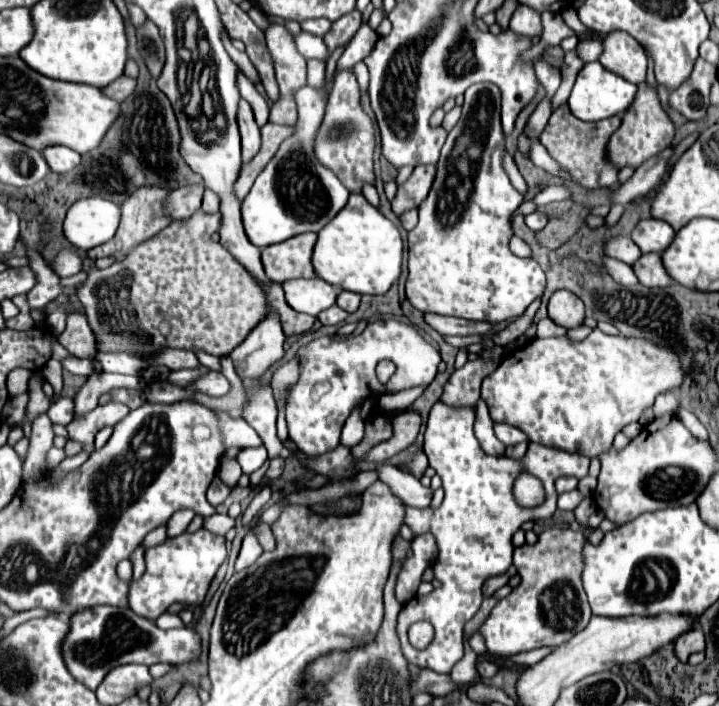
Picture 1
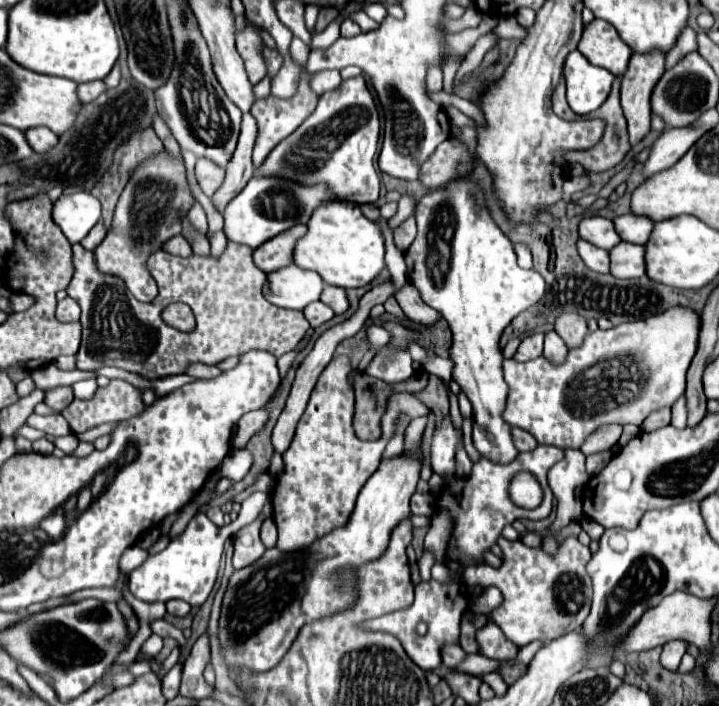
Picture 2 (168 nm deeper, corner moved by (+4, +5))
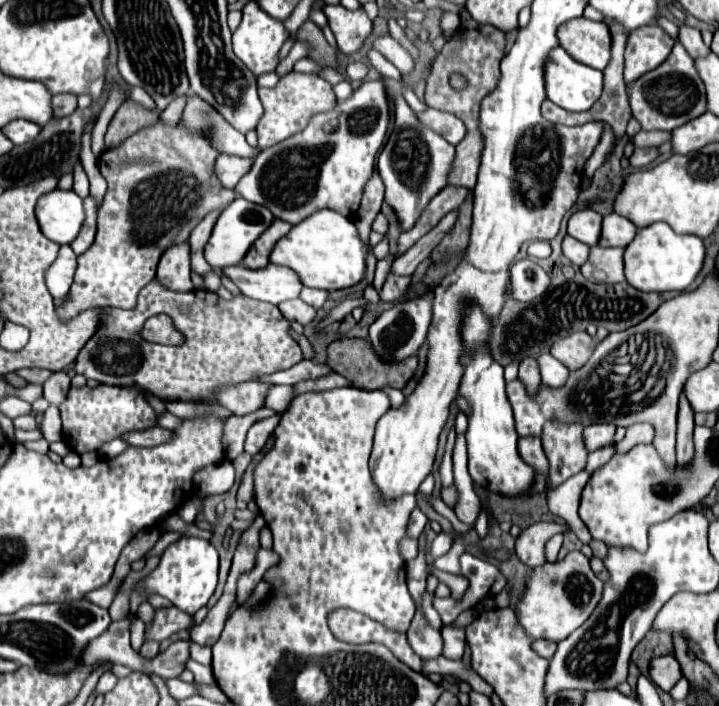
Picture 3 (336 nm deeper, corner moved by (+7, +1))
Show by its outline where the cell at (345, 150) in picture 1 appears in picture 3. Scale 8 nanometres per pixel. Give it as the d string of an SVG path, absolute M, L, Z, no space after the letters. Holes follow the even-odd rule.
M366 81L348 99L338 101L334 109L314 115L304 131L260 151L250 173L240 179L234 191L248 201L268 205L278 219L292 225L318 209L334 209L354 219L364 185L374 173L374 161L386 129L388 101L384 83Z

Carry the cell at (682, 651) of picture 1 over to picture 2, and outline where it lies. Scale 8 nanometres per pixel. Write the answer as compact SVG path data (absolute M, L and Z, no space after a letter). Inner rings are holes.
M671 641L671 643L663 645L663 653L661 653L661 659L659 659L661 665L669 671L677 671L681 657L685 655L685 649L687 649L685 641Z

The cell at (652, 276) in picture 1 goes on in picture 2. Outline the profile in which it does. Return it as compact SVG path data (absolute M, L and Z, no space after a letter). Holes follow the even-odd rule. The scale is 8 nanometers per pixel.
M621 241L621 245L615 245L615 249L609 251L611 257L611 275L619 279L633 279L645 275L645 249L641 245L633 245L627 241Z

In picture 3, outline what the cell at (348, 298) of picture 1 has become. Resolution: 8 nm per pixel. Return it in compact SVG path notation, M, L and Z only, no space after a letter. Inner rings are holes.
M304 287L304 293L300 293L300 299L306 301L308 305L312 305L314 309L322 309L324 303L328 301L330 293L328 291L322 291L322 289L310 289L310 287Z

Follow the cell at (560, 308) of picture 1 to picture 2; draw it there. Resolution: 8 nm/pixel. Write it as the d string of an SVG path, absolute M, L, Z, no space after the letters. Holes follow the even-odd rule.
M561 313L555 321L555 331L559 333L559 337L563 337L569 349L577 349L579 345L583 345L585 335L589 333L587 321L577 313Z

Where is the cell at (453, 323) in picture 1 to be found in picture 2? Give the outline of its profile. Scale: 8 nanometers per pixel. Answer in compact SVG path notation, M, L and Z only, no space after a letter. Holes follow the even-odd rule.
M407 281L407 283L395 293L395 299L397 299L397 303L401 305L403 313L405 313L409 319L413 319L413 321L417 321L417 323L421 323L421 325L431 325L431 323L435 323L435 321L441 317L435 309L431 309L429 305L423 303L423 299L419 297L419 291L415 289L415 285L411 285L411 281Z

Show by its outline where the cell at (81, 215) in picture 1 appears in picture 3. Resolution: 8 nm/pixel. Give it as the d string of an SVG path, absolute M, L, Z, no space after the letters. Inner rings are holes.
M54 189L36 205L36 217L46 237L58 245L70 245L78 237L86 215L82 199L72 189Z

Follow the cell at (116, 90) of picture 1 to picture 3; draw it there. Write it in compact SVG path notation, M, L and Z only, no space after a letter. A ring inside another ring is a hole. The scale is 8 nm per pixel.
M64 93L64 95L54 95L52 97L52 107L56 109L56 117L66 117L70 113L76 111L78 103L76 103L76 95L72 93Z

